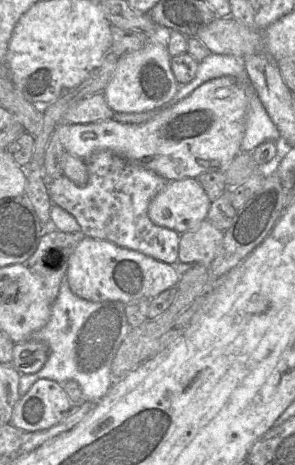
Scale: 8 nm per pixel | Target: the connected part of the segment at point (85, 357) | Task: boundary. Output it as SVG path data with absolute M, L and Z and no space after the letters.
M65 276L60 284L58 296L52 303L49 321L29 337L29 340L48 346L47 361L38 372L21 374L20 395L28 392L39 379L51 379L60 384L74 380L81 386L83 401L98 402L115 382L111 371L112 362L129 330L124 303L84 300L71 291Z

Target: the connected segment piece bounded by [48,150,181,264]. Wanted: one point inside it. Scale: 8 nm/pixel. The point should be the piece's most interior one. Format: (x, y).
(113, 205)

